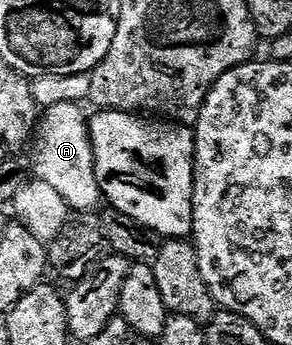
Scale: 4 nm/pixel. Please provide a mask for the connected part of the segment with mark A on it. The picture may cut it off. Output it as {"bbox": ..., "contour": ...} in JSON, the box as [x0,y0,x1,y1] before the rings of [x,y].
{"bbox":[30,102,102,212],"contour":[[[79,102],[54,104],[53,106],[47,107],[47,109],[41,113],[40,121],[36,123],[36,133],[30,143],[30,151],[32,150],[31,173],[35,175],[39,181],[50,184],[50,188],[54,188],[55,191],[58,192],[58,196],[62,196],[62,200],[66,200],[69,211],[72,212],[92,212],[95,211],[92,209],[98,204],[101,205],[102,202],[98,176],[94,168],[92,141],[88,135],[90,118],[87,113],[84,115],[84,108]]]}

